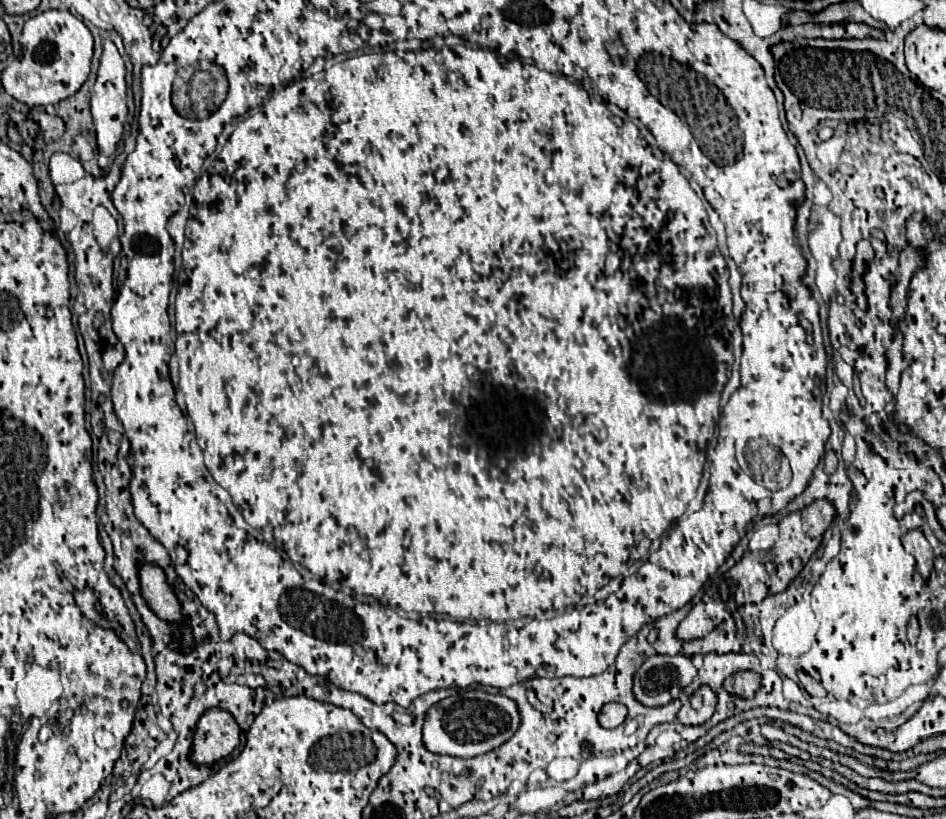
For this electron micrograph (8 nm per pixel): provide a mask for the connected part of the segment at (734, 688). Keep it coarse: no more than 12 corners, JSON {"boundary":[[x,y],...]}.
{"boundary":[[753,670],[729,676],[723,688],[729,694],[751,698],[761,686]]}

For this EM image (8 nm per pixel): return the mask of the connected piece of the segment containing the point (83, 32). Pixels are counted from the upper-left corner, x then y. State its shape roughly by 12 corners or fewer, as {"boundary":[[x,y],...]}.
{"boundary":[[69,10],[25,22],[7,94],[57,104],[89,76],[93,36]]}

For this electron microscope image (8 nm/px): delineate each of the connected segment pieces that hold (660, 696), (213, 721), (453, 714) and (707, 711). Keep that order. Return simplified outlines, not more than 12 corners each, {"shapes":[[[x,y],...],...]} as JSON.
{"shapes":[[[655,654],[637,670],[645,706],[679,698],[697,668],[689,656]],[[209,708],[191,746],[195,766],[211,766],[239,744],[229,712]],[[475,690],[429,708],[423,744],[473,758],[521,726],[515,700]],[[701,686],[683,700],[679,720],[705,724],[717,706],[711,688]]]}

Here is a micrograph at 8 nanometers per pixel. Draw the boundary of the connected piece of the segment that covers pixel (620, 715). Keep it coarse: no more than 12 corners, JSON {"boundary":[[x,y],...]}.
{"boundary":[[605,704],[599,712],[603,728],[617,728],[627,718],[623,704]]}

